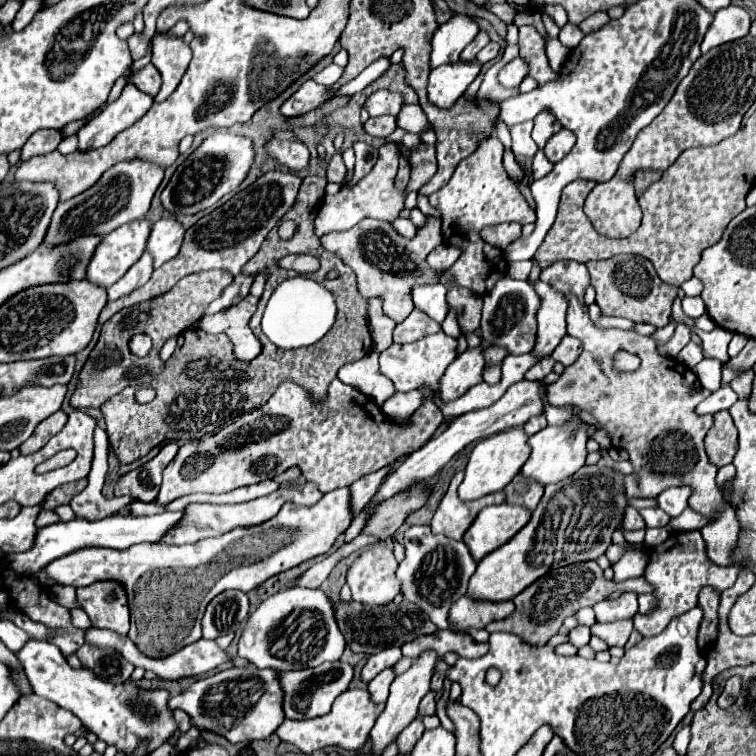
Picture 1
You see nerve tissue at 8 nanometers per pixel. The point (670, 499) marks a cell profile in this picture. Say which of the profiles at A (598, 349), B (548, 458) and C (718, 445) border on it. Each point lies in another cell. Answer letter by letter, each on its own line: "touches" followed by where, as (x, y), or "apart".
A: touches (679, 486)
B: apart
C: apart

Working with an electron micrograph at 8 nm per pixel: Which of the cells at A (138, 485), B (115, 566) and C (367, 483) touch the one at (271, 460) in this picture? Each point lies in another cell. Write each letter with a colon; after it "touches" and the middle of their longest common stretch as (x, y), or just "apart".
A: touches (164, 469)
B: touches (336, 488)
C: touches (368, 473)

